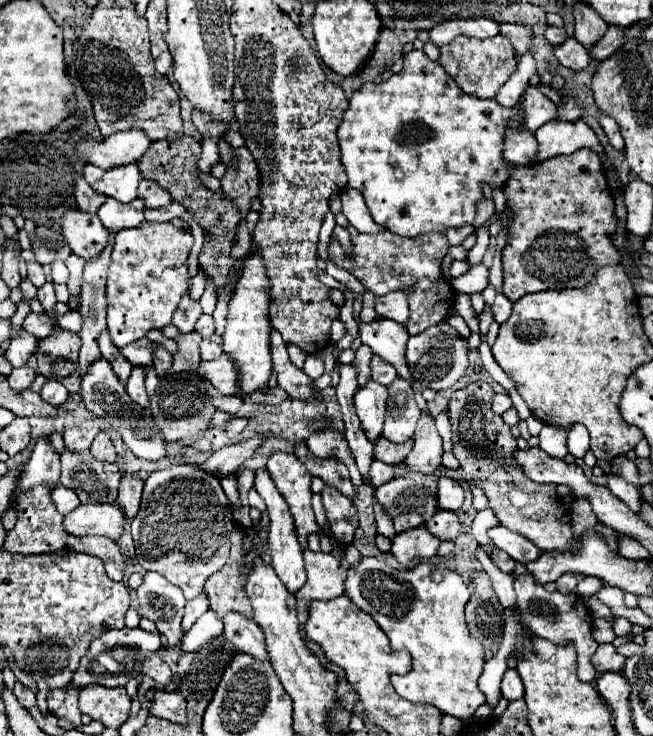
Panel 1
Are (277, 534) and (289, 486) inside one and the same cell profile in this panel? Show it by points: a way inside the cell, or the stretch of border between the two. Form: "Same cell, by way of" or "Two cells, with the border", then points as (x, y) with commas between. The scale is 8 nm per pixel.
Two cells, with the border (272, 477), (279, 493), (286, 499), (287, 505), (290, 507), (297, 537)

